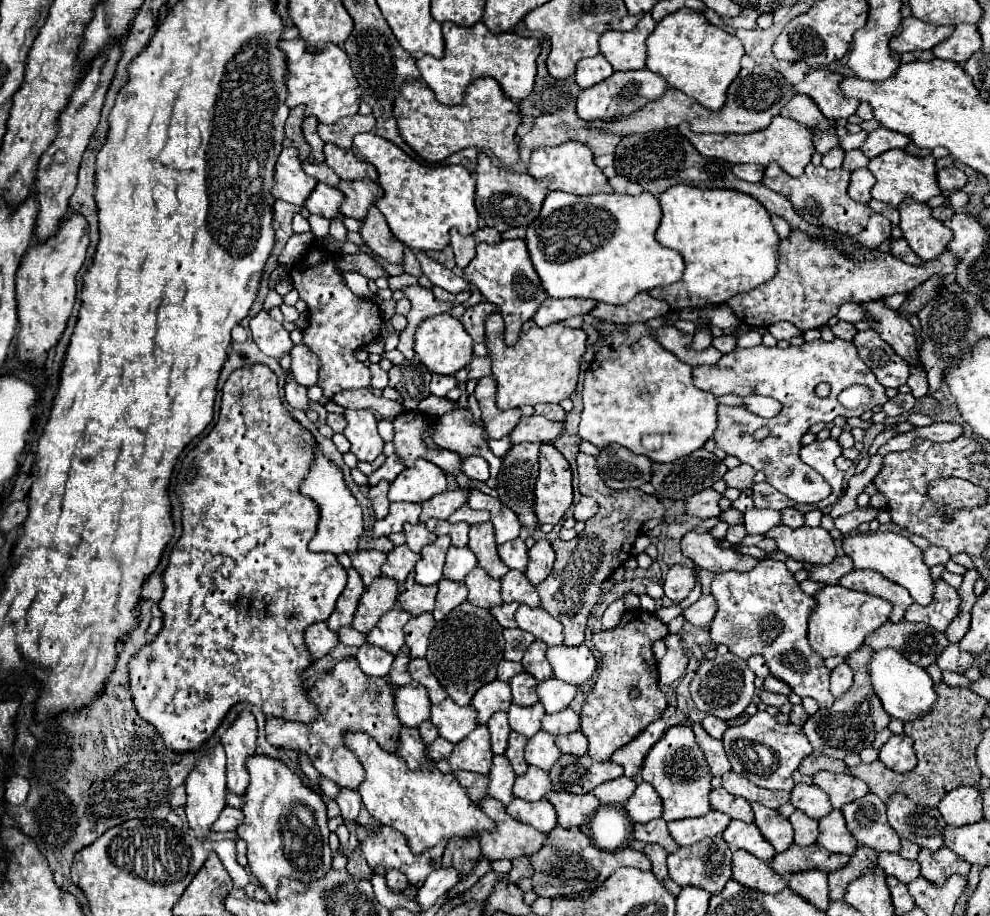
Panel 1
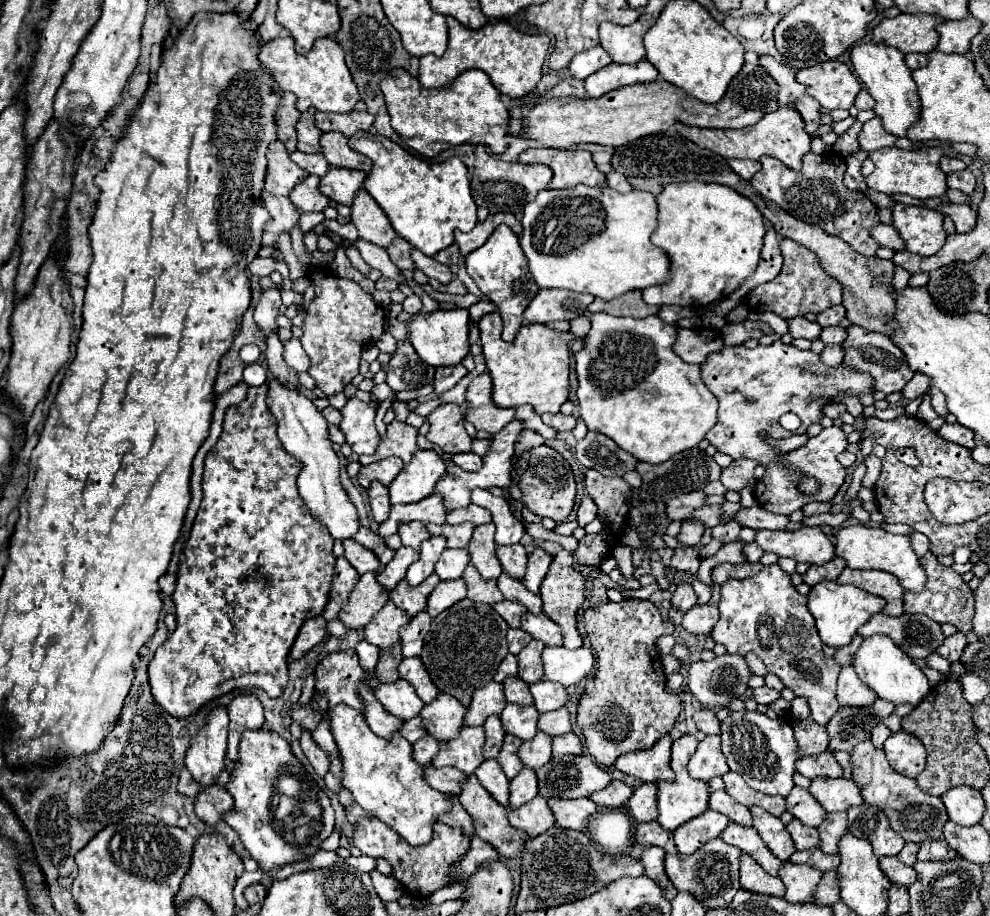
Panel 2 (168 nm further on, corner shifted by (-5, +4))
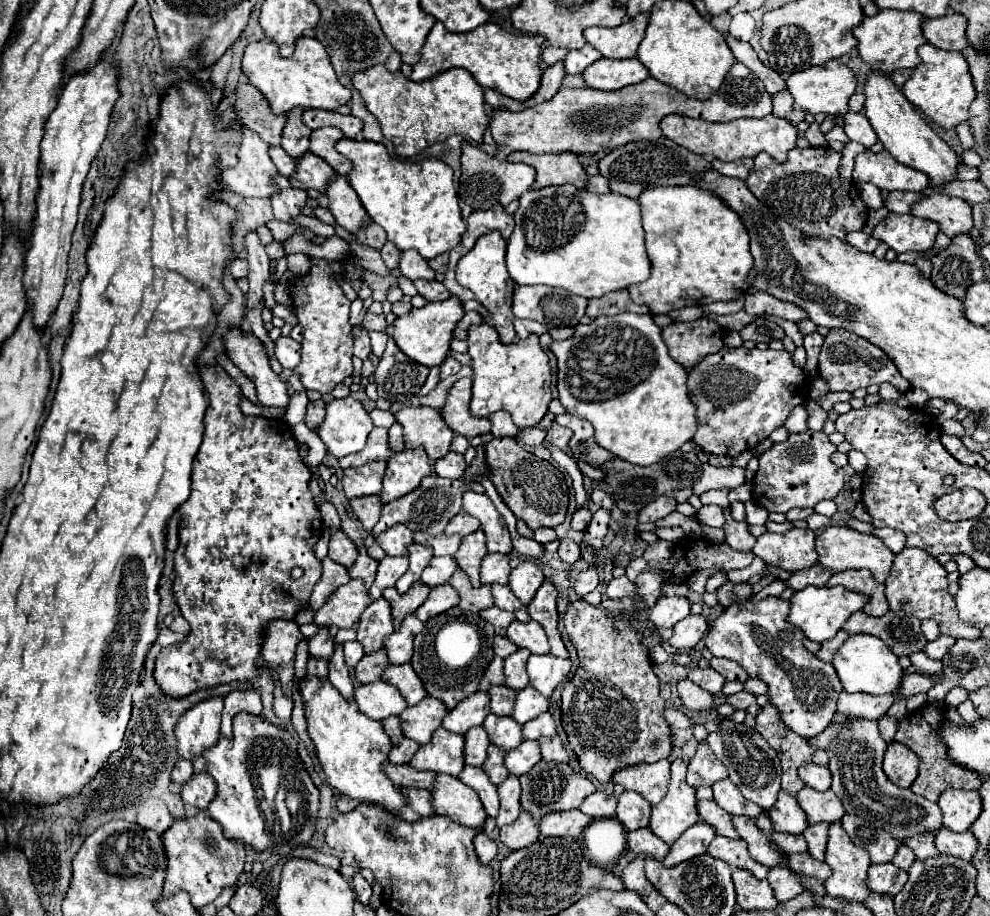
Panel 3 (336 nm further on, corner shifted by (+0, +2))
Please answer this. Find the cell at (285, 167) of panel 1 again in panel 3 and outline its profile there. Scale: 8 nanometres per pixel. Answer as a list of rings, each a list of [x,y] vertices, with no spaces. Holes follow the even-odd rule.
[[[241,128],[241,132],[243,138],[237,152],[237,164],[223,168],[219,180],[231,192],[253,198],[269,198],[277,190],[273,182],[277,168],[267,154],[269,146],[253,130]]]

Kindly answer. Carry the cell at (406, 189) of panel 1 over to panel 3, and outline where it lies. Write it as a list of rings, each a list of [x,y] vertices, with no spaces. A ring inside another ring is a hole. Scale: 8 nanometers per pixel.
[[[343,138],[335,144],[335,150],[351,160],[353,168],[347,174],[351,188],[357,192],[369,218],[387,232],[387,240],[399,250],[415,248],[429,260],[459,246],[465,222],[453,188],[453,170],[445,162],[437,158],[423,158],[419,162],[397,160],[387,154],[383,144],[367,140]]]

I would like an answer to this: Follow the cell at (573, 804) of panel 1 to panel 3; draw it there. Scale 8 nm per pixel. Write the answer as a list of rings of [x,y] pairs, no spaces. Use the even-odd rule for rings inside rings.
[[[567,810],[567,812],[555,812],[547,814],[539,822],[541,836],[559,836],[559,838],[579,838],[579,834],[591,824],[591,818],[587,818],[581,810]]]

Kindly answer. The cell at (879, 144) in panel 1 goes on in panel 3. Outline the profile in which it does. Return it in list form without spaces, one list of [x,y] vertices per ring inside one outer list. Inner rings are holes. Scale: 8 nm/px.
[[[847,112],[843,116],[843,130],[849,136],[849,140],[863,144],[865,148],[871,148],[877,142],[877,134],[871,128],[869,120],[861,112]]]

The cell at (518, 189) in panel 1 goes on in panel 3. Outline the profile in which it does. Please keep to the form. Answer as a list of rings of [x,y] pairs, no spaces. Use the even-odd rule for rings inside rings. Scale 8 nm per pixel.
[[[463,142],[461,154],[461,178],[459,178],[459,198],[473,210],[487,210],[497,202],[501,206],[509,206],[509,202],[517,200],[523,192],[531,188],[535,182],[535,170],[527,164],[511,164],[507,160],[497,160],[495,156],[487,156],[481,148]]]

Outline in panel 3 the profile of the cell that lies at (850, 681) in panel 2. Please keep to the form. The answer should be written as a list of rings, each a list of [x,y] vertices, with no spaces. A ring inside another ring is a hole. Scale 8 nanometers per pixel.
[[[841,692],[839,702],[837,702],[837,714],[845,716],[857,716],[857,718],[869,718],[869,720],[879,720],[881,716],[887,714],[887,710],[893,704],[893,696],[871,696],[871,694],[847,694]]]

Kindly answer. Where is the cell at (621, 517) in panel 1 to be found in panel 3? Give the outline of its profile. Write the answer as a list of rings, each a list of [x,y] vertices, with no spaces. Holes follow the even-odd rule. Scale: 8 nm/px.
[[[543,582],[543,586],[537,590],[535,598],[529,602],[527,610],[529,610],[529,616],[543,626],[543,630],[549,638],[551,654],[557,658],[569,658],[569,652],[557,630],[557,590],[551,582]]]

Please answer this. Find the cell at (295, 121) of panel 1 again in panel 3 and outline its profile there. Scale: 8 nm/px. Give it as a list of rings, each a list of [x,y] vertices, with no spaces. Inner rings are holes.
[[[239,84],[235,90],[235,104],[233,104],[241,124],[261,136],[267,144],[281,142],[281,130],[285,124],[285,116],[275,116],[259,90],[251,84]]]

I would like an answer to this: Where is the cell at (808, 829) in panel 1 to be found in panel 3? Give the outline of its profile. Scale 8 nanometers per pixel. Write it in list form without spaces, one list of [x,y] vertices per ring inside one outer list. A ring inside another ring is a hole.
[[[773,832],[773,834],[771,834],[771,840],[773,840],[777,846],[781,846],[789,856],[791,856],[791,854],[797,854],[797,852],[807,852],[807,842],[805,842],[803,836]]]

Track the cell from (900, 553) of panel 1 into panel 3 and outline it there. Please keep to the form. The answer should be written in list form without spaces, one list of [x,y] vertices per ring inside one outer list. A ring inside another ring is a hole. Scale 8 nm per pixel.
[[[827,526],[817,536],[815,550],[819,554],[817,562],[821,566],[825,566],[827,570],[843,572],[843,570],[851,570],[851,568],[867,568],[867,570],[871,570],[871,574],[877,582],[885,582],[885,578],[889,576],[893,558],[895,558],[895,554],[883,544],[883,540],[879,540],[871,534],[861,534],[861,532],[847,528],[847,526]]]

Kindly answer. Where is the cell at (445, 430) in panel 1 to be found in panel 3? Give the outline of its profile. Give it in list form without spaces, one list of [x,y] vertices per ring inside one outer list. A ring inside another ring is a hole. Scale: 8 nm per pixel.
[[[405,406],[397,410],[395,420],[403,426],[405,446],[423,446],[431,460],[443,458],[449,452],[453,432],[439,416],[441,412],[429,406]]]

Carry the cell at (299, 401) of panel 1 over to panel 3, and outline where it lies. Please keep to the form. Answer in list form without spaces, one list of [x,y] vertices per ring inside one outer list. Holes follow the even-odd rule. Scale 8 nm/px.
[[[263,302],[251,310],[245,308],[245,318],[243,318],[243,330],[251,332],[253,336],[257,336],[261,340],[261,344],[265,346],[267,354],[273,354],[273,340],[267,336],[267,330],[263,328],[263,320],[261,320],[261,310],[263,310]]]

